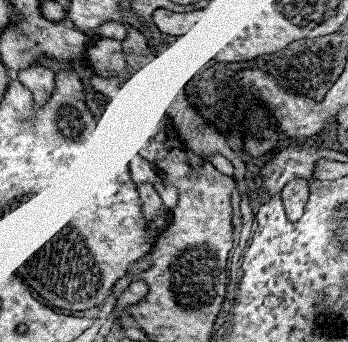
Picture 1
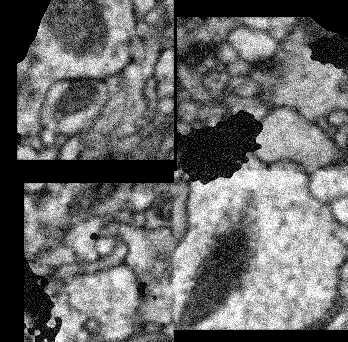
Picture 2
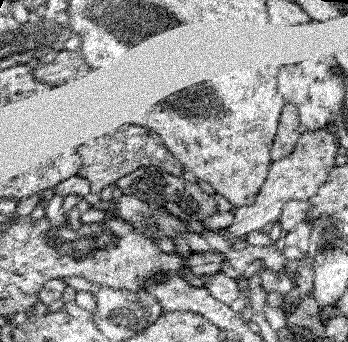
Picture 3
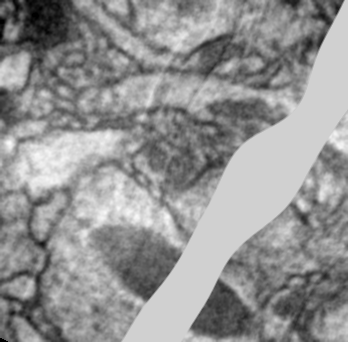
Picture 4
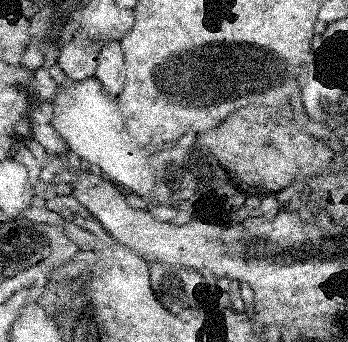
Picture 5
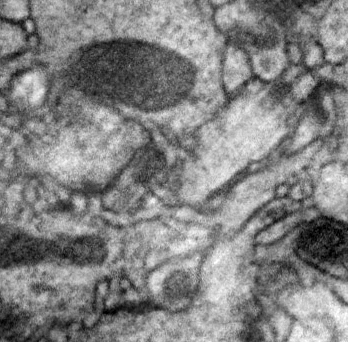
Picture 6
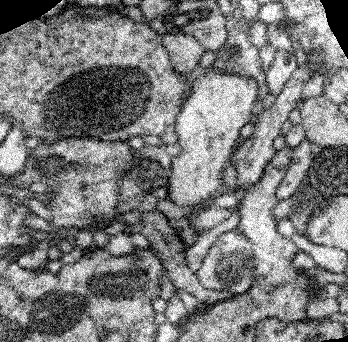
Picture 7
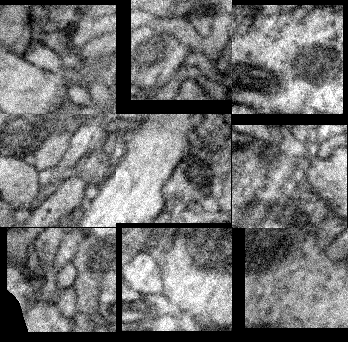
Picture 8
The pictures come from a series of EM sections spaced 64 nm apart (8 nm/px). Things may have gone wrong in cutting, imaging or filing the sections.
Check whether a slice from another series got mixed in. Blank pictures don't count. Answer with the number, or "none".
1

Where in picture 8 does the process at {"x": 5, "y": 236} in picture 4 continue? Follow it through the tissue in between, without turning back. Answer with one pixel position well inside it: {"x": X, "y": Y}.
{"x": 169, "y": 324}

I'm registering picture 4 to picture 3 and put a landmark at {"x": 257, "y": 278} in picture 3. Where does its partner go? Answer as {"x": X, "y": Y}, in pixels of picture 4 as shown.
{"x": 90, "y": 79}

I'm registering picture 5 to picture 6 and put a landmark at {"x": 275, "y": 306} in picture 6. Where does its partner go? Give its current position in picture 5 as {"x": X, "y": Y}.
{"x": 72, "y": 306}

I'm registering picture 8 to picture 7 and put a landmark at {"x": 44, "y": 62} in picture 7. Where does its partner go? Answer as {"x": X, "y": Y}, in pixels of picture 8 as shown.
{"x": 288, "y": 292}

